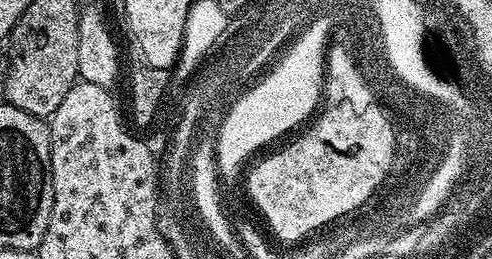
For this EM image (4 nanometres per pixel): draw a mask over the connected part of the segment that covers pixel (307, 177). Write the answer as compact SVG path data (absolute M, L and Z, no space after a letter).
M334 51L330 60L330 101L327 101L326 116L318 127L293 137L287 148L266 156L244 180L248 200L258 207L266 224L282 240L305 241L313 237L317 228L325 229L334 219L340 217L348 208L353 208L359 200L364 200L371 189L382 179L385 163L389 163L391 117L386 117L384 109L378 105L372 89L362 78L359 66L350 64L342 51Z

